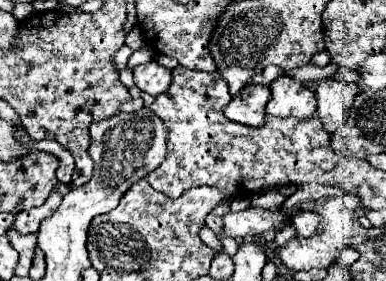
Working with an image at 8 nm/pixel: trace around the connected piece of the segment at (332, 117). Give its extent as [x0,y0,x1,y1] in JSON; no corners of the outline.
[316,76,358,132]

